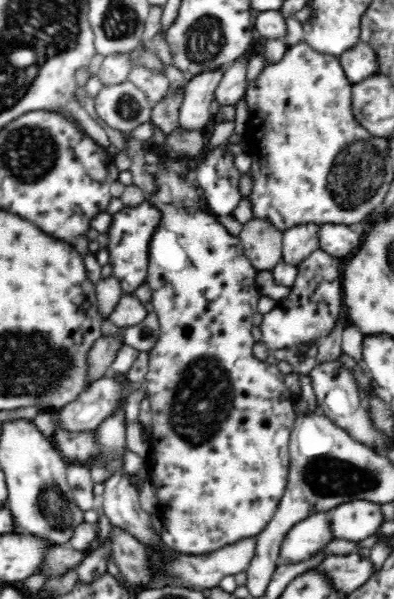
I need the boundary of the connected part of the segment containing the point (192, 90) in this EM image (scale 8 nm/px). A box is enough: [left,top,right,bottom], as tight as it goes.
[179,64,229,131]

